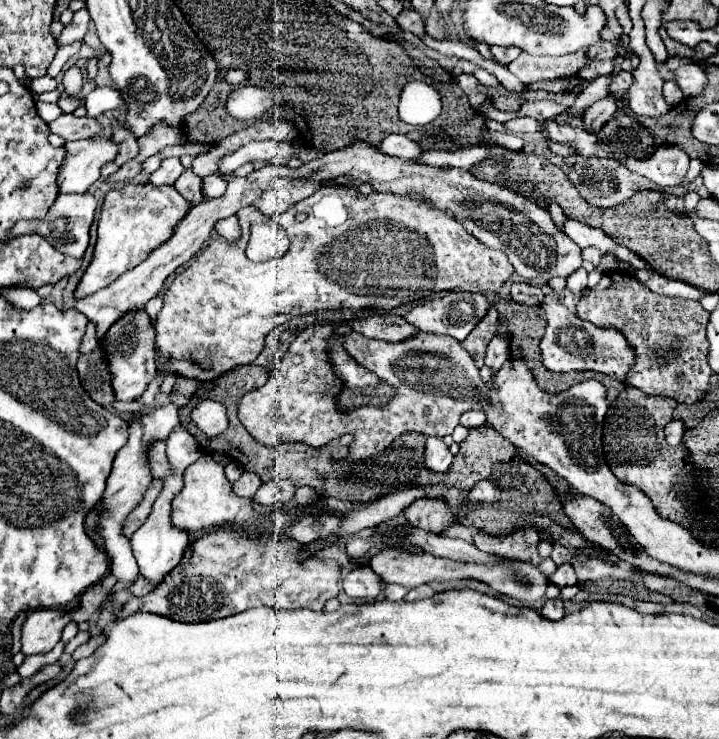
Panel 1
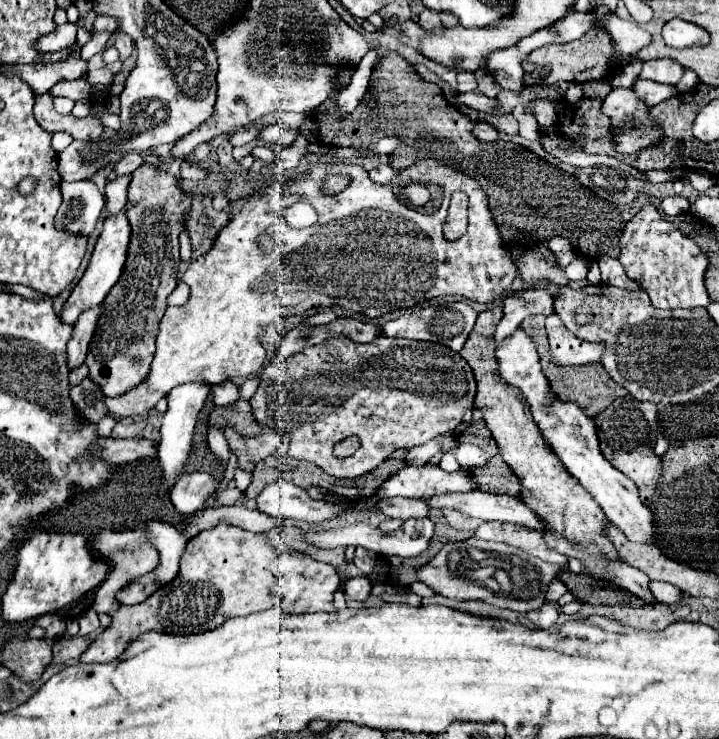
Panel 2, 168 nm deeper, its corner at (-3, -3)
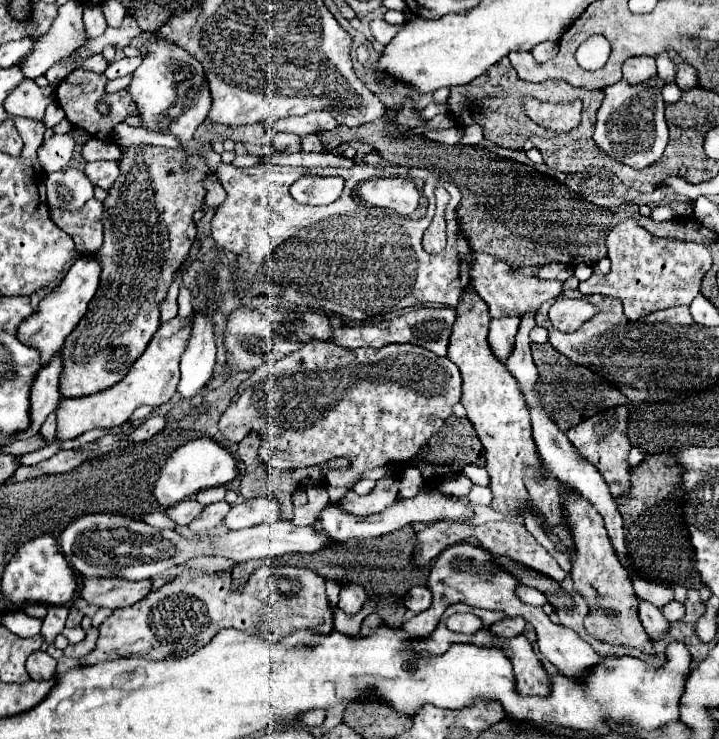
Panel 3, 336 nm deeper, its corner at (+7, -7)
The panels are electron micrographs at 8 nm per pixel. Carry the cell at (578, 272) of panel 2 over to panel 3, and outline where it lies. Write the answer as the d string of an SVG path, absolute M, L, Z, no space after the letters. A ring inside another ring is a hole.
M474 253L474 271L470 273L472 273L472 287L490 307L492 319L502 319L502 317L512 317L512 315L524 317L526 313L538 311L544 301L550 301L562 293L562 281L526 277L518 271L513 271L505 261L500 261L492 255Z

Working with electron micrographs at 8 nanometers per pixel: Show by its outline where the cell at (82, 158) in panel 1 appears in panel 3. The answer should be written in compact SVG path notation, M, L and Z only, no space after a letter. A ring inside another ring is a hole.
M160 35L146 39L142 51L142 65L132 73L132 83L128 85L128 95L132 97L134 107L138 107L136 117L146 125L146 131L174 135L180 141L180 147L186 147L196 129L204 123L212 105L204 69L186 49Z

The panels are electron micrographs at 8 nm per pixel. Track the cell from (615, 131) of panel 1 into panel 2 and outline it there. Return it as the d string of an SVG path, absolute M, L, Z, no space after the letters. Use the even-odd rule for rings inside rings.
M474 89L474 91L458 95L458 103L462 103L462 105L466 105L466 107L470 107L470 109L474 109L474 111L478 111L478 113L484 115L484 113L488 113L492 109L494 99L482 95L478 89Z

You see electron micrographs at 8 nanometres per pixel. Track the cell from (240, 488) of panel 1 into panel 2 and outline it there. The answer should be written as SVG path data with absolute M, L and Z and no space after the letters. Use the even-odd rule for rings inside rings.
M224 489L214 495L214 507L228 507L236 505L242 499L242 493L238 489Z

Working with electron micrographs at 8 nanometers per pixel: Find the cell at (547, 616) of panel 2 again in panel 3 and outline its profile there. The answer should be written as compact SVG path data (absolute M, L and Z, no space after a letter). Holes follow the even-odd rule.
M504 617L500 623L492 625L492 633L500 635L500 637L516 637L524 631L526 621L522 617Z

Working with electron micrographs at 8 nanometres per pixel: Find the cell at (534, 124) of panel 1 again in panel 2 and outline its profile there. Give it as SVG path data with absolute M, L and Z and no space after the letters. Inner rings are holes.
M478 121L478 123L474 125L472 135L474 135L478 141L496 141L496 139L498 139L498 131L496 131L494 125L488 123L488 121Z

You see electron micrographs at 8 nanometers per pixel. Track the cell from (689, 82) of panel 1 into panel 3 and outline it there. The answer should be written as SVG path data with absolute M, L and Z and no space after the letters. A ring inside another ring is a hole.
M638 57L638 59L628 59L624 63L624 79L632 85L640 85L646 79L652 79L656 73L656 61L650 57Z

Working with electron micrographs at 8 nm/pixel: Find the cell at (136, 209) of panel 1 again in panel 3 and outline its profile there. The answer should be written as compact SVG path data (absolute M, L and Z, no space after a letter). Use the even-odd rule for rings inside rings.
M96 253L82 255L70 267L64 281L40 301L38 313L34 313L32 319L22 323L18 339L22 339L22 343L38 347L38 351L42 351L42 365L46 365L50 361L50 357L62 349L64 339L70 335L70 331L78 325L78 321L86 313L86 309L88 309L86 305L90 303L90 299L94 297L94 293L100 285L100 273L102 273L102 263L98 261Z

